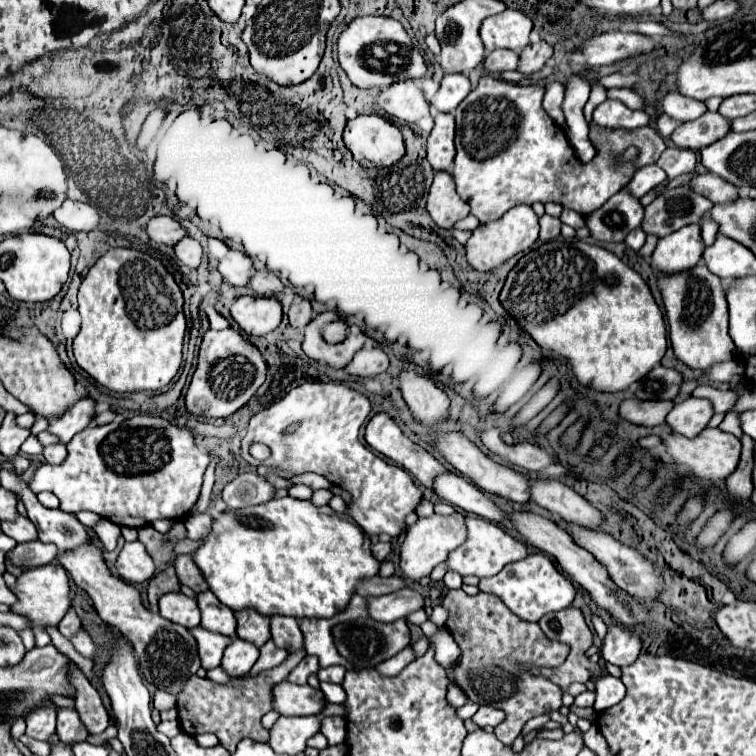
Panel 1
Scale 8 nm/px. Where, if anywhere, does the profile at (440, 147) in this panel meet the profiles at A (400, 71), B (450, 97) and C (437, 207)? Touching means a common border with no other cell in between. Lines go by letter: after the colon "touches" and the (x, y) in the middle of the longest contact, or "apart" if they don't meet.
A: apart
B: touches (444, 112)
C: touches (442, 170)

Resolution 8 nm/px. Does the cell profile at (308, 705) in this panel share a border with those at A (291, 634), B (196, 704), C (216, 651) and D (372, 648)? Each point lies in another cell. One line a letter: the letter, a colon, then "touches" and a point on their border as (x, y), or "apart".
A: apart
B: touches (273, 692)
C: apart
D: apart

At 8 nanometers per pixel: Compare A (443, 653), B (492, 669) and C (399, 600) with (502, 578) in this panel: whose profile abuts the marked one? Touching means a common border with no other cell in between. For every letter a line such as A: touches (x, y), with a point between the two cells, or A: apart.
A: apart
B: touches (507, 607)
C: apart

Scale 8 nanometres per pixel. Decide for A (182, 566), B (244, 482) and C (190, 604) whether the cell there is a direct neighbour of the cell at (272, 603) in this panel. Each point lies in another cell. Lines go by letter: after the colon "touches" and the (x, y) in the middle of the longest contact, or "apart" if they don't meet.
A: touches (200, 571)
B: touches (250, 505)
C: apart

